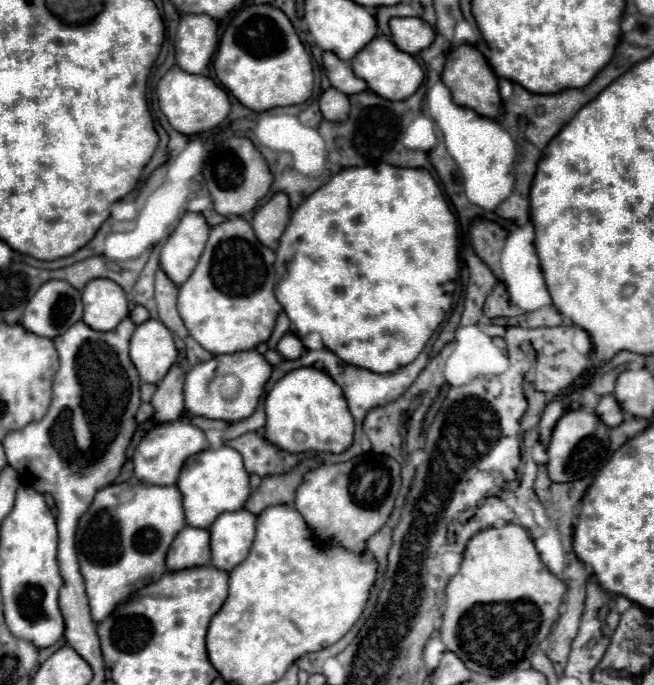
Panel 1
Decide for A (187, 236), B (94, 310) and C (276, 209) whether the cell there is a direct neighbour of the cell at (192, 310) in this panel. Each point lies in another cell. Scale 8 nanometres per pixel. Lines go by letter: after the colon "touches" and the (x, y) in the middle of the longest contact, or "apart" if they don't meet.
A: touches (198, 259)
B: apart
C: touches (257, 237)

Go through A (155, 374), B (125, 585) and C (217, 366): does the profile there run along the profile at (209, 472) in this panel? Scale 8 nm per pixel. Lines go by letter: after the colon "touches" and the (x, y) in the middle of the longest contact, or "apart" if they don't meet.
A: apart
B: touches (181, 504)
C: apart

